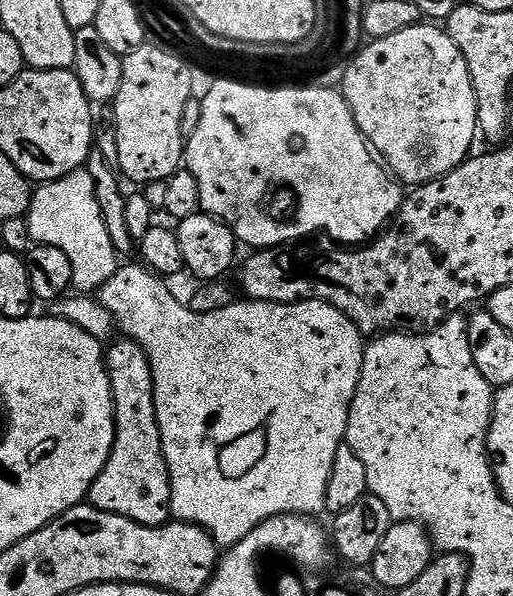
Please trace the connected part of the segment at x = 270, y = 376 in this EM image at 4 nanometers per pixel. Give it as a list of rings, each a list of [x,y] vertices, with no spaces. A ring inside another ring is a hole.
[[[120,266],[119,270],[105,281],[97,298],[104,309],[115,320],[118,330],[126,338],[134,341],[147,354],[147,360],[153,373],[155,390],[155,408],[157,425],[161,433],[163,456],[171,478],[171,513],[178,522],[191,523],[211,536],[216,547],[226,549],[237,545],[257,525],[269,521],[269,517],[278,515],[306,515],[319,517],[327,511],[325,493],[329,489],[329,473],[333,473],[333,457],[337,449],[344,446],[349,425],[349,409],[357,393],[363,368],[363,348],[365,336],[358,325],[345,313],[333,305],[322,303],[319,299],[304,299],[298,303],[257,303],[254,301],[234,301],[225,308],[217,308],[207,313],[191,312],[189,307],[181,305],[167,290],[164,280],[146,266]]]

